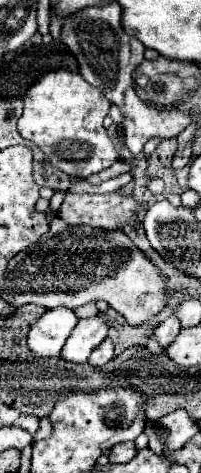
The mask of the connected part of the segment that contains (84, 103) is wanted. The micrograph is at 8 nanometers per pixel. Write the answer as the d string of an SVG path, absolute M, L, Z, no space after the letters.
M58 69L42 75L24 95L24 113L18 121L18 131L24 139L36 143L42 153L50 159L52 165L56 165L60 171L70 175L72 179L86 179L92 173L100 173L108 169L114 161L122 159L118 151L114 149L102 121L108 115L110 101L104 97L104 93L96 87L92 87L88 81L84 81L78 73L68 71L68 69Z

